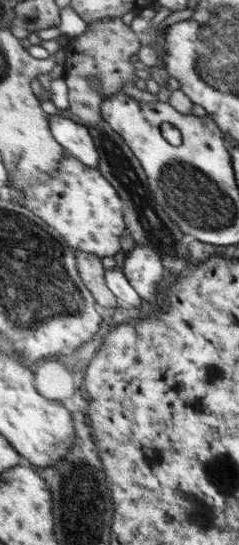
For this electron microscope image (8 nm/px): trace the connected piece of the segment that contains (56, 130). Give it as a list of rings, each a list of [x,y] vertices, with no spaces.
[[[65,114],[53,115],[50,120],[52,133],[64,151],[73,155],[86,167],[96,168],[98,153],[88,128],[82,123],[74,123],[74,119]]]

